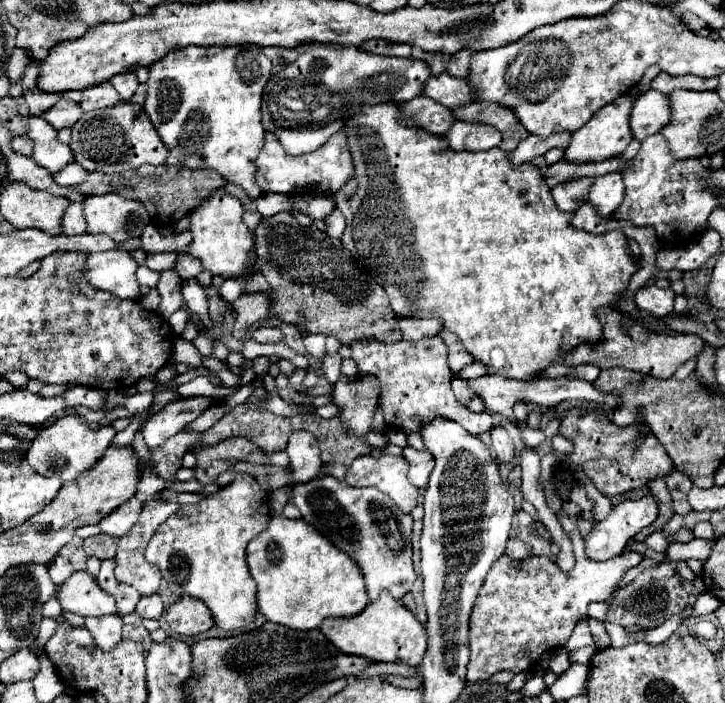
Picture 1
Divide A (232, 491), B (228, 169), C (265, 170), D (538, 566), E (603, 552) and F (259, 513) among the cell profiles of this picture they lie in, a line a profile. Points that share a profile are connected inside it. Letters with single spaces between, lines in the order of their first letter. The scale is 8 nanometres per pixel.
A F
B
C
D
E

